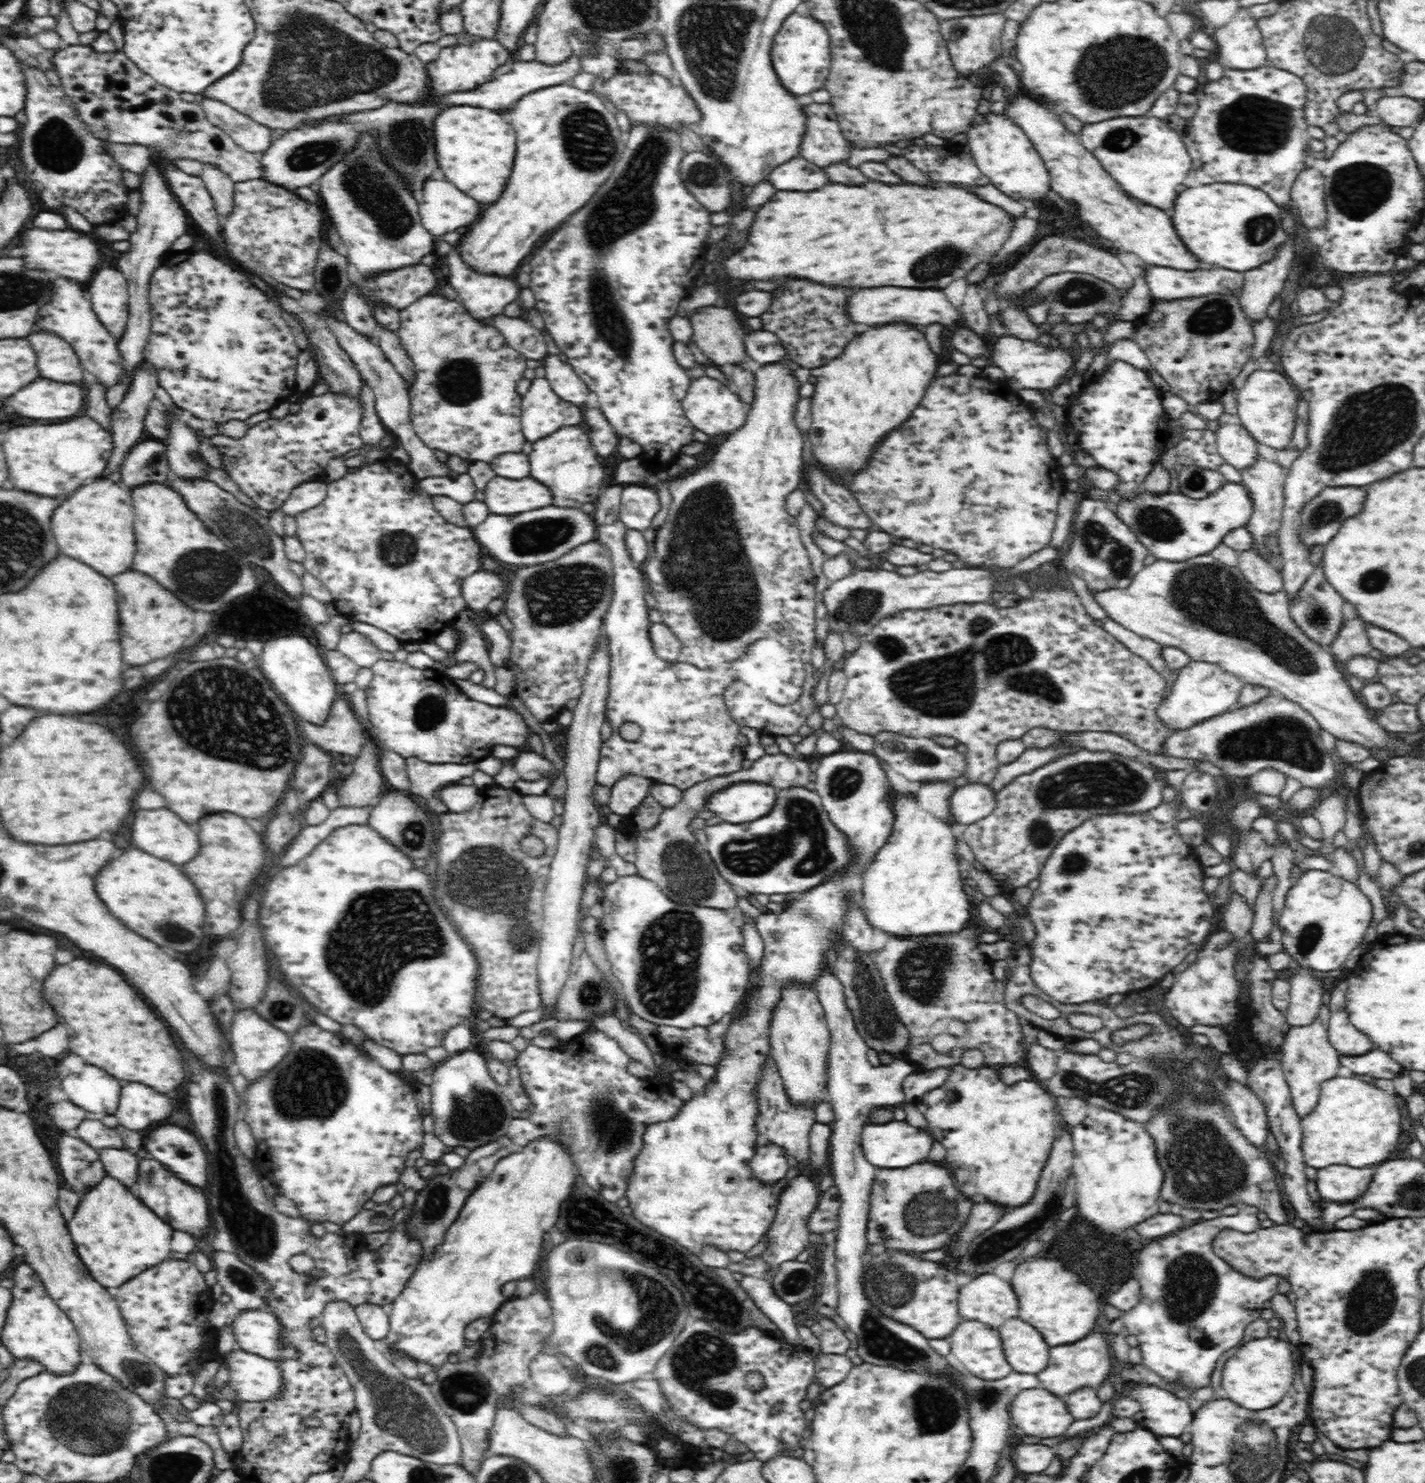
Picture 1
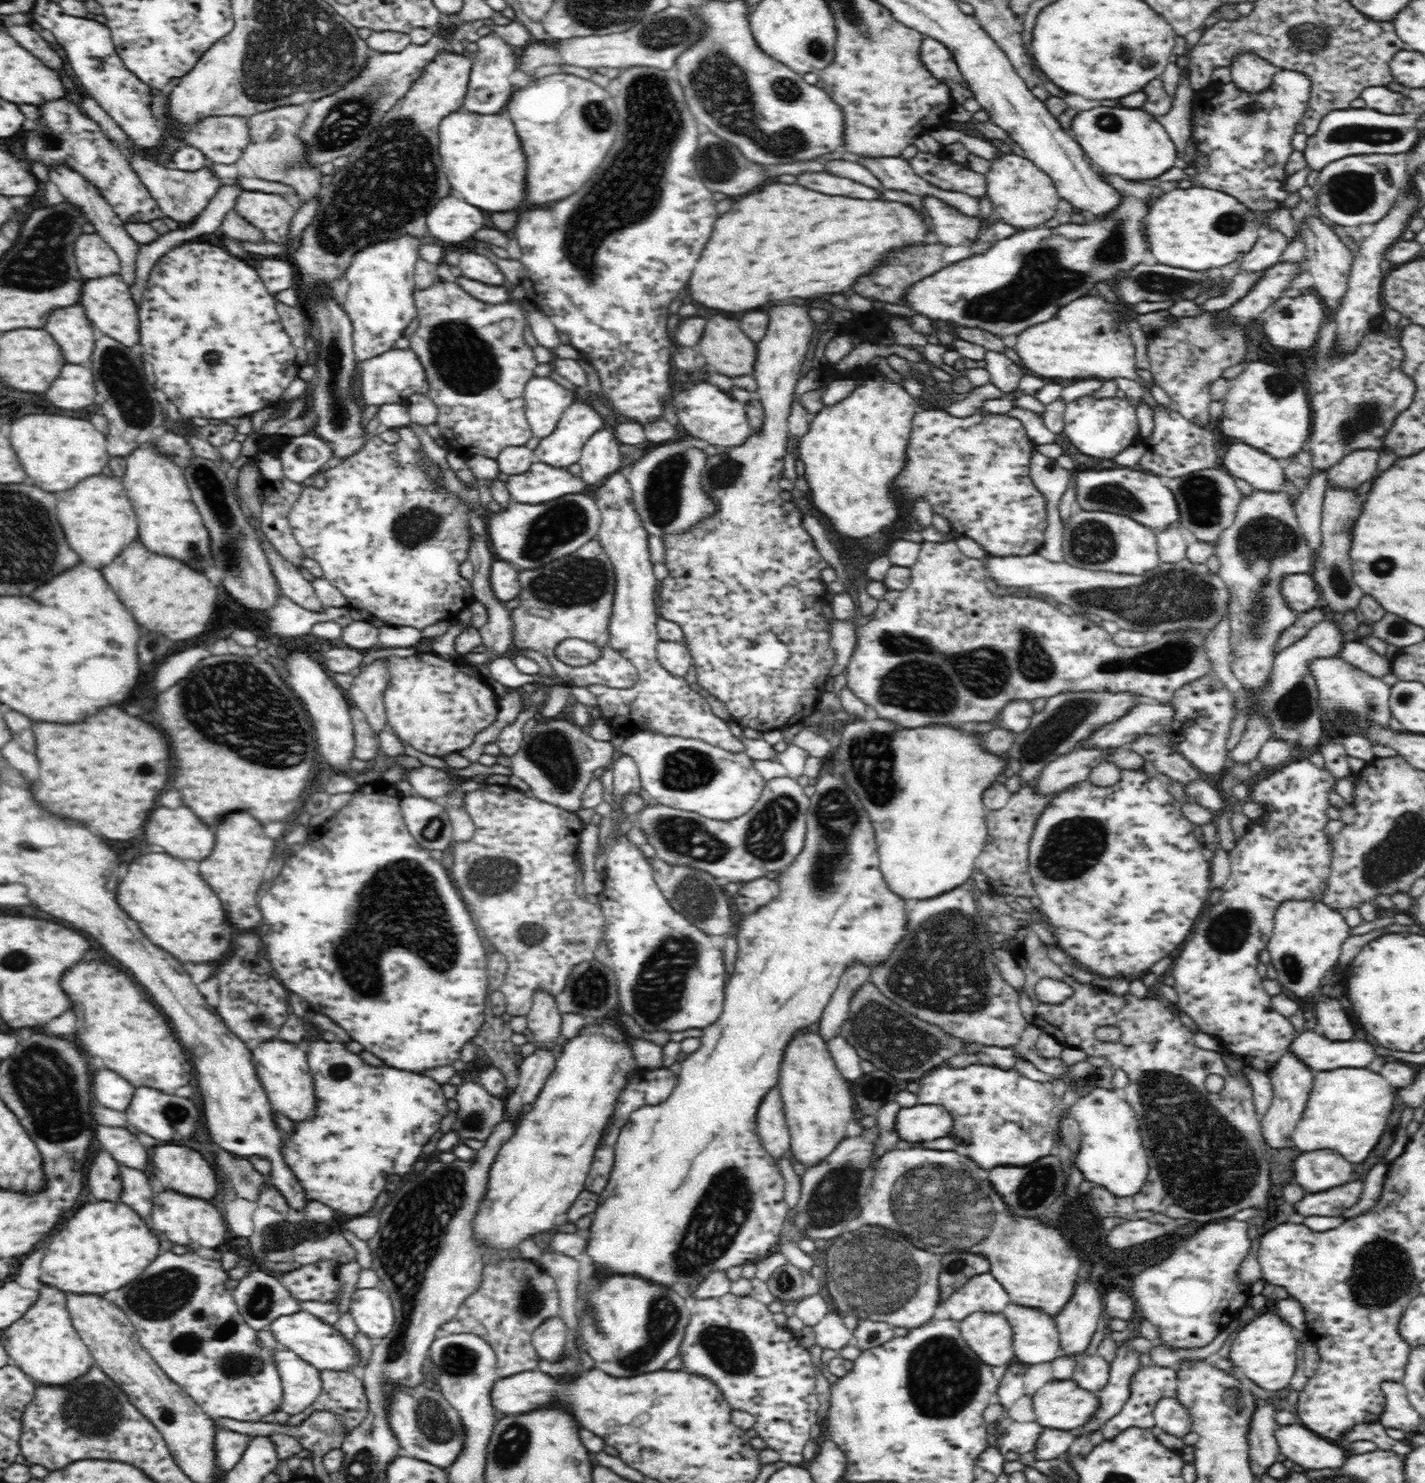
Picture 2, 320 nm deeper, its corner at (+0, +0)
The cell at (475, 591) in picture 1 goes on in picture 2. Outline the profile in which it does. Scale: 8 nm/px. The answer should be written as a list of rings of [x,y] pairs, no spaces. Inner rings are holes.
[[[494,561],[488,577],[491,594],[502,603],[519,595],[520,583],[517,568],[508,561]]]

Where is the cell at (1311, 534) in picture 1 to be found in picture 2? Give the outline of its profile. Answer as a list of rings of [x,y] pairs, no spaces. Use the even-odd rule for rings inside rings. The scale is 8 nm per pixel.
[[[1358,450],[1326,473],[1327,488],[1357,492],[1362,484],[1372,480],[1378,473],[1378,451]]]

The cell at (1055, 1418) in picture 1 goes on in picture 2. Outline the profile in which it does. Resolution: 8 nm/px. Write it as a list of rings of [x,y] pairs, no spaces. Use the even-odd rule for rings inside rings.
[[[1073,1380],[1050,1381],[1044,1383],[1031,1395],[1031,1405],[1035,1421],[1045,1429],[1074,1430],[1086,1424],[1088,1416],[1096,1410],[1098,1399],[1095,1393],[1084,1391]]]

